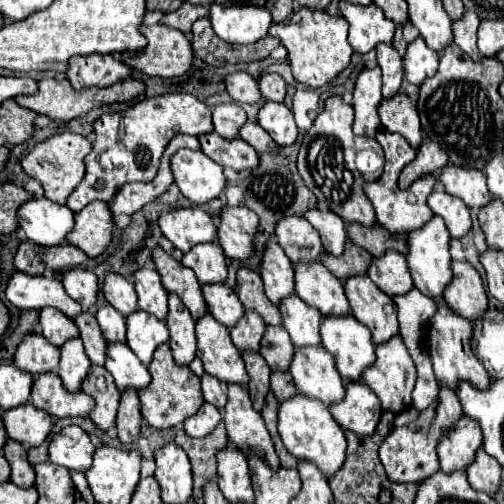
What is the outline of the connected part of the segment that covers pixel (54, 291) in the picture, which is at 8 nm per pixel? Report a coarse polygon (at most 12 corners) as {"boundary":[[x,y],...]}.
{"boundary":[[14,272],[6,298],[20,310],[82,312],[60,280]]}

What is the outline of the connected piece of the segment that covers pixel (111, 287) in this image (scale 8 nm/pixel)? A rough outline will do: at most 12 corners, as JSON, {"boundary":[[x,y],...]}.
{"boundary":[[106,272],[102,294],[122,316],[138,310],[132,282]]}

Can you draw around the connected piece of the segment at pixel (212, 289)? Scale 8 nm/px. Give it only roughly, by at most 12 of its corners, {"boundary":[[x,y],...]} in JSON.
{"boundary":[[204,284],[208,314],[232,328],[244,316],[226,284]]}

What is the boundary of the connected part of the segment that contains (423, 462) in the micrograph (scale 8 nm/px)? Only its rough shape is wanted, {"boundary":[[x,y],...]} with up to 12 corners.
{"boundary":[[440,386],[438,402],[380,446],[392,482],[434,474],[436,444],[462,416],[458,396]]}

